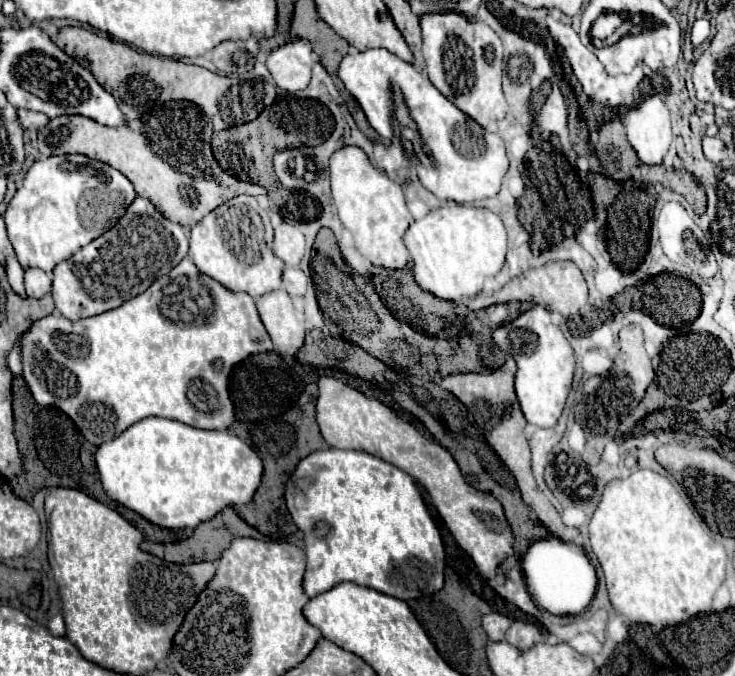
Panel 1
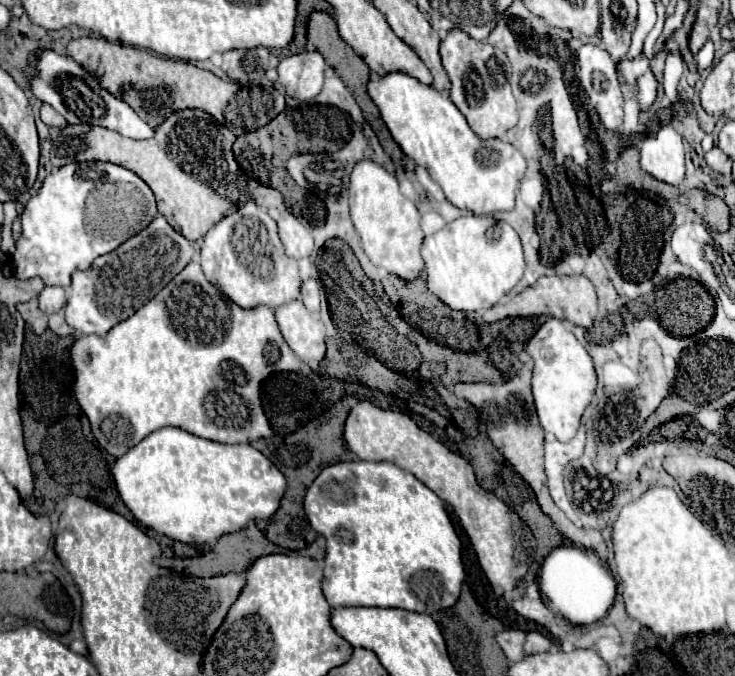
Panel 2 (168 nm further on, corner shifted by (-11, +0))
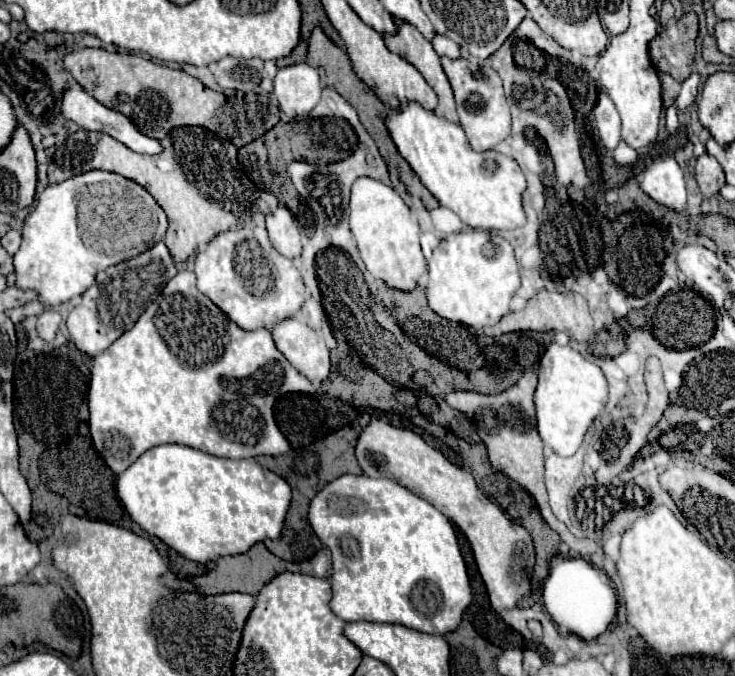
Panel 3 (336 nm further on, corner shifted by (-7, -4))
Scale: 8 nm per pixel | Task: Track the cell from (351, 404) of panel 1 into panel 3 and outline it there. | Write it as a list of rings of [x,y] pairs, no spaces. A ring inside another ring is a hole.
[[[373,419],[361,433],[355,449],[357,461],[369,477],[391,477],[411,493],[423,497],[445,517],[449,517],[469,539],[475,553],[479,573],[485,581],[491,607],[501,613],[513,609],[517,601],[529,593],[529,583],[535,565],[535,551],[531,535],[517,523],[513,523],[489,497],[485,497],[473,475],[451,461],[447,461],[437,449],[429,447],[419,435],[409,429],[397,429],[389,423]]]

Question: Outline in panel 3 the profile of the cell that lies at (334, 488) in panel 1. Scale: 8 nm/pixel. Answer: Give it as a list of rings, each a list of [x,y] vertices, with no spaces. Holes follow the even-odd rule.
[[[343,475],[315,495],[309,523],[333,555],[331,611],[347,621],[395,623],[427,635],[455,631],[473,601],[451,521],[393,479]]]

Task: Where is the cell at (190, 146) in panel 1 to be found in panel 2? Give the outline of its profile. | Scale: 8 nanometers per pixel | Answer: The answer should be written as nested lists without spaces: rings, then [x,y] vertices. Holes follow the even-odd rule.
[[[183,109],[157,125],[155,137],[147,141],[135,141],[97,125],[67,125],[51,143],[51,163],[61,167],[73,161],[111,161],[137,173],[151,187],[159,213],[189,241],[197,241],[205,237],[217,221],[251,199],[261,207],[277,207],[283,203],[279,191],[253,185],[245,177],[233,159],[233,141],[235,135],[209,113]]]

